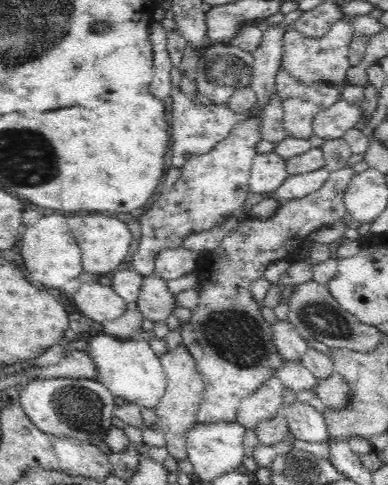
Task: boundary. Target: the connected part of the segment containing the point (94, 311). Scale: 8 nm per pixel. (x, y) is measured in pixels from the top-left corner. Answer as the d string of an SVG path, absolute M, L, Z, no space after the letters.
M98 281L83 283L74 293L75 305L80 313L95 322L115 320L126 309L126 300L123 300L112 286L105 286Z

